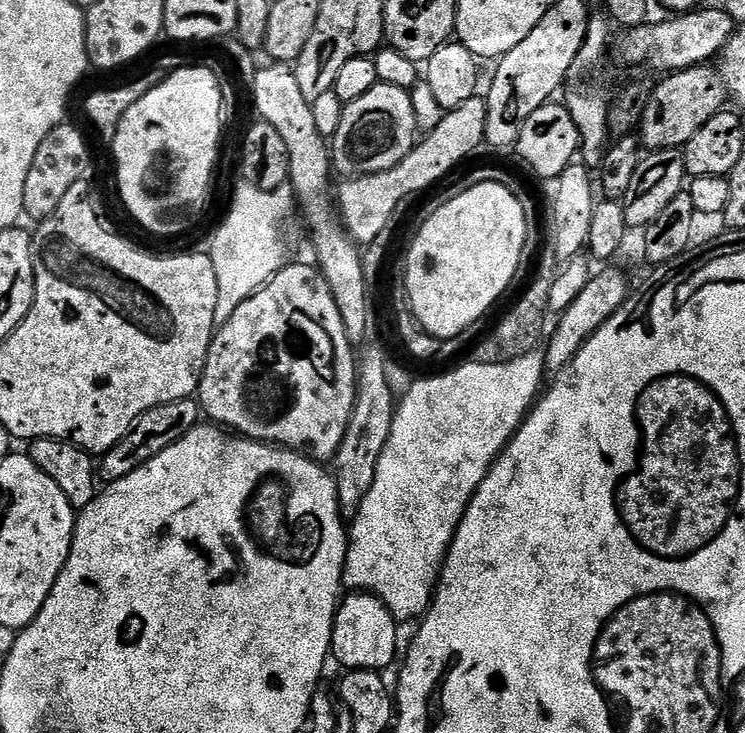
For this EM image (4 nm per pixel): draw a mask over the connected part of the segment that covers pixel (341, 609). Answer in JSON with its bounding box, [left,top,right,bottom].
[331,591,398,670]

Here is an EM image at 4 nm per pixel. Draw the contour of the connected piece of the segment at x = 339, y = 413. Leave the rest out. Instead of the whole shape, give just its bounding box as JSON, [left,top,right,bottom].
[198,262,358,462]

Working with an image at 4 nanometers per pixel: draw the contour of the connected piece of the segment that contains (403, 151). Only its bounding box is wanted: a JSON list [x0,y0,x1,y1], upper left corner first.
[330,83,418,178]

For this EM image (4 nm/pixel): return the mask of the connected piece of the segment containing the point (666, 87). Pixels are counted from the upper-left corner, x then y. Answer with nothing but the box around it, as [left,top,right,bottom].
[638,66,726,150]

